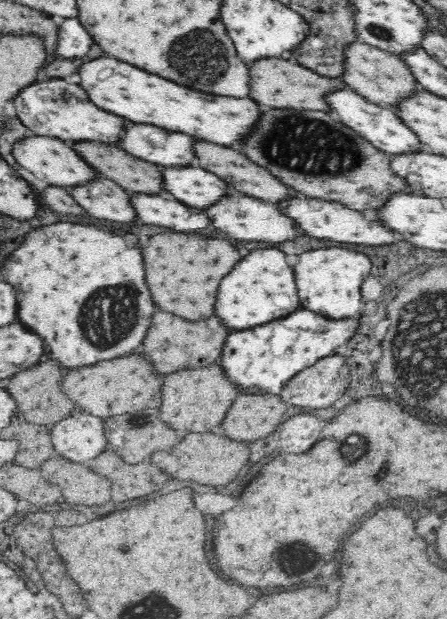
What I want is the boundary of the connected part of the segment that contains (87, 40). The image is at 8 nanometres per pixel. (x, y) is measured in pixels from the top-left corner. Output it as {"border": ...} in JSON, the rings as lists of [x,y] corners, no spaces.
{"border":[[[61,19],[61,35],[59,35],[59,55],[65,58],[85,56],[95,45],[91,33],[81,25],[78,19]]]}

